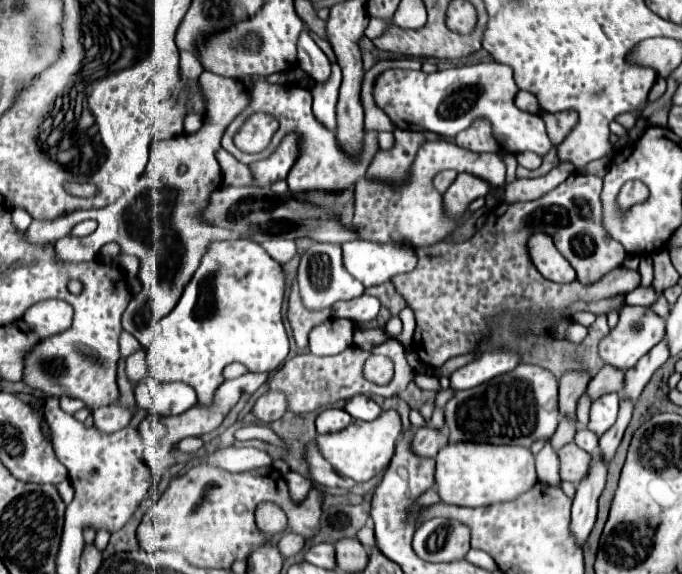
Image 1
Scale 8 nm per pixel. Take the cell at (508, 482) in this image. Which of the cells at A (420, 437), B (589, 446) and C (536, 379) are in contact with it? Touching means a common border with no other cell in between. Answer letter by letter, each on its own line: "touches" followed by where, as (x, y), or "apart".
A: touches (439, 449)
B: apart
C: touches (483, 443)

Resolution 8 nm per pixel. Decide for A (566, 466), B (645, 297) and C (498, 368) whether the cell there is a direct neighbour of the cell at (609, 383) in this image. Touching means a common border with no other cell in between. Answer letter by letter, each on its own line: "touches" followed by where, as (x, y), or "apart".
A: apart
B: apart
C: apart

